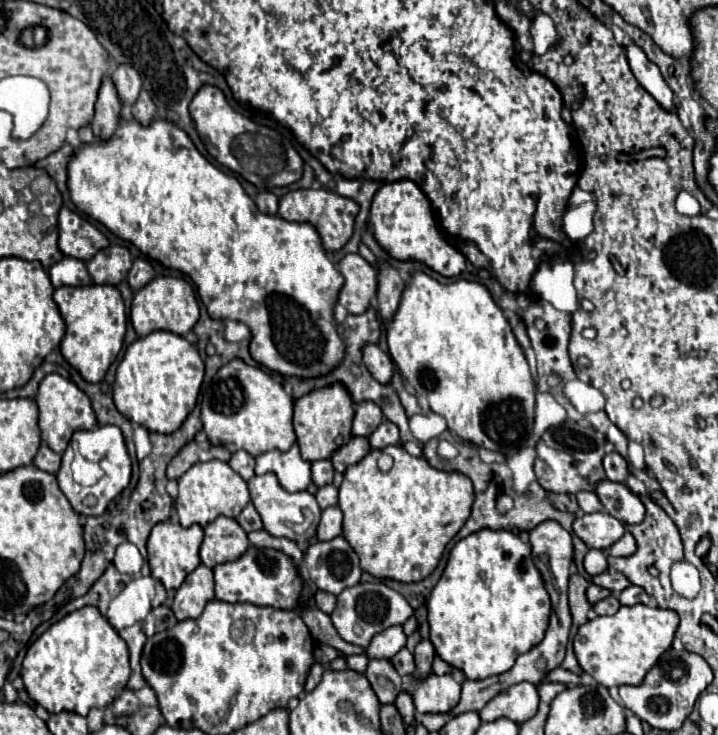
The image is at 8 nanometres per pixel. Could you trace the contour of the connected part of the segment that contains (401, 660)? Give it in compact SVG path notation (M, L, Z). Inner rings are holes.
M406 647L400 649L400 651L390 659L390 663L392 663L392 667L394 667L402 677L414 673L414 657L412 657L412 653L410 653Z

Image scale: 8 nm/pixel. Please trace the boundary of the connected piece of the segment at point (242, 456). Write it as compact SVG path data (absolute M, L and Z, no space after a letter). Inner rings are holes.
M236 451L228 463L244 481L250 481L254 477L254 457L246 451Z

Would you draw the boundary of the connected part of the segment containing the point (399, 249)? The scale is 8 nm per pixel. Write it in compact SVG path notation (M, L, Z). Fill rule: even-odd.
M414 181L384 183L374 195L370 207L370 223L378 245L398 261L420 261L442 277L458 277L466 269L462 253L446 241L446 235L438 227L428 197L414 185Z

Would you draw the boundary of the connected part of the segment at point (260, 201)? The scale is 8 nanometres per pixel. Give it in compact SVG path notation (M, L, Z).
M260 191L254 201L256 201L256 205L262 213L266 213L266 215L276 215L278 213L278 197L274 193Z

